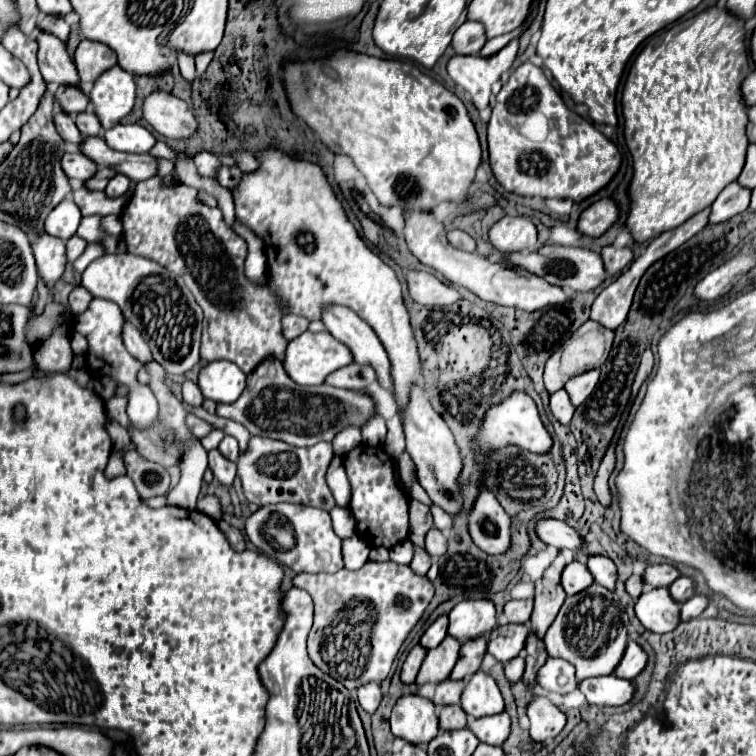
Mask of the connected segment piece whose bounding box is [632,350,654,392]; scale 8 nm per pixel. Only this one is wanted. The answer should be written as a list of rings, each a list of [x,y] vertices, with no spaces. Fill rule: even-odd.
[[[644,350],[642,360],[640,360],[640,366],[638,366],[638,372],[636,372],[636,378],[634,378],[634,384],[632,384],[632,392],[638,392],[638,388],[642,386],[642,382],[652,372],[652,366],[654,366],[654,356],[652,356],[650,350]]]

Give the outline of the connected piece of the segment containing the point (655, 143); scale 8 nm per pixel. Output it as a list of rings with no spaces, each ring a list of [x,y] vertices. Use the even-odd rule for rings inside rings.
[[[712,6],[712,8],[708,8],[706,12],[702,12],[694,18],[688,18],[688,20],[684,20],[684,22],[664,30],[664,32],[654,34],[646,42],[642,52],[636,56],[636,60],[632,62],[626,84],[624,84],[624,90],[622,90],[624,142],[626,142],[626,148],[632,156],[632,170],[634,170],[630,186],[628,186],[630,204],[628,204],[628,214],[626,214],[624,226],[630,230],[636,244],[648,242],[648,240],[652,240],[654,236],[660,236],[666,230],[674,230],[680,224],[684,224],[690,216],[694,216],[694,214],[702,212],[704,208],[708,208],[716,200],[718,192],[722,192],[722,188],[726,188],[730,182],[734,182],[738,178],[738,174],[742,172],[744,158],[746,158],[746,148],[748,148],[748,140],[746,140],[746,132],[744,132],[748,116],[746,116],[746,106],[742,104],[742,98],[740,98],[740,84],[742,84],[742,80],[748,72],[750,72],[750,66],[748,66],[748,54],[746,54],[746,48],[744,48],[744,22],[730,16],[726,12],[726,8],[720,8],[720,6]]]

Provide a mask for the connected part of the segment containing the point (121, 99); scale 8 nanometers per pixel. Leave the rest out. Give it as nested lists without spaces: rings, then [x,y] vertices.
[[[112,66],[106,70],[90,92],[90,104],[94,114],[98,116],[104,130],[110,130],[118,124],[134,106],[136,86],[132,74],[122,70],[120,66]]]

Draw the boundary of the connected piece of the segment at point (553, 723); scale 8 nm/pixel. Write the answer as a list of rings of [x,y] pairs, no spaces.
[[[534,694],[526,706],[530,718],[530,736],[536,742],[550,742],[566,726],[566,716],[546,696]]]

